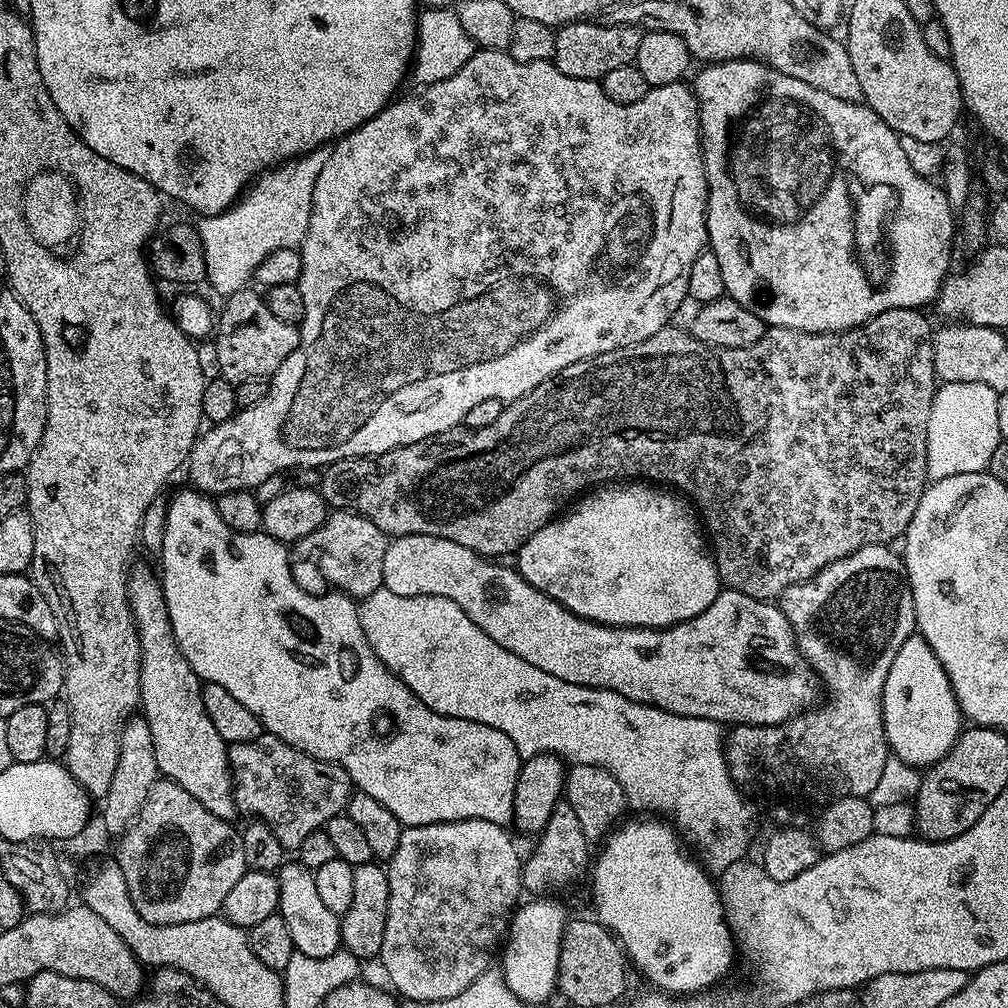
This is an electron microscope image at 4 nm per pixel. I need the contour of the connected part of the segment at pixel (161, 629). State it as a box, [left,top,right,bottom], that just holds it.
[128,568,238,822]

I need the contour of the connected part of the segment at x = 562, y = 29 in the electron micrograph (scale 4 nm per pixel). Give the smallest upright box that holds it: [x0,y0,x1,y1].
[551,19,641,81]

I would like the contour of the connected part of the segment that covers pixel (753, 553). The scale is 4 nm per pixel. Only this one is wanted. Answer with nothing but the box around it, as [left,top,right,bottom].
[318,308,938,602]

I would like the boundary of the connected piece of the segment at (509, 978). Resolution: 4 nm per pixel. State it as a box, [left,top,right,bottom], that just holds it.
[502,900,566,1006]

